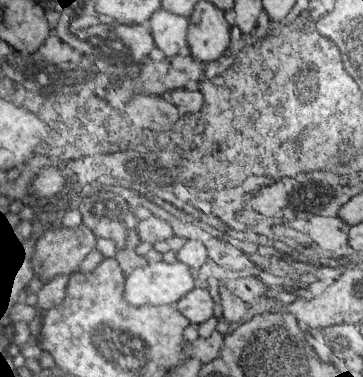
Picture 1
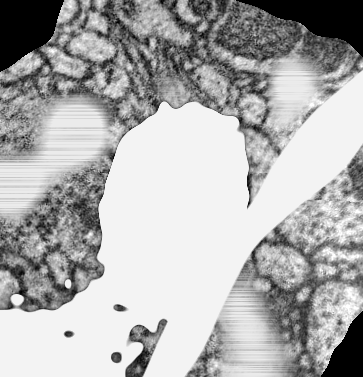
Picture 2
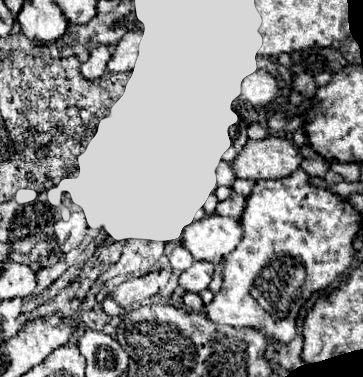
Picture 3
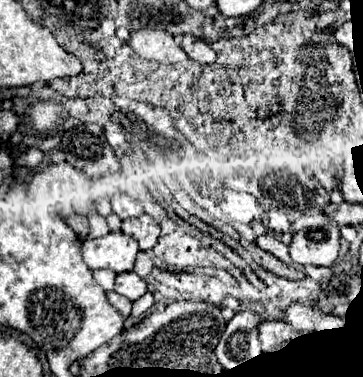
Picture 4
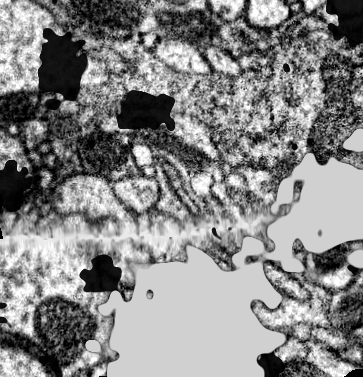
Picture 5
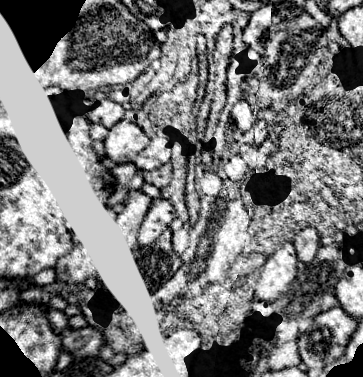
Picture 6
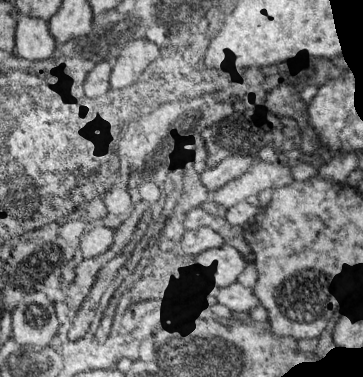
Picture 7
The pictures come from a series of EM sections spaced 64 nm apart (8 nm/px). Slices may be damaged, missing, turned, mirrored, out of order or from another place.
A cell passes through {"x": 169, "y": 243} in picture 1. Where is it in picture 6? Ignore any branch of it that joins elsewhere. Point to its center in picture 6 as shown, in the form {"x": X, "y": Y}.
{"x": 159, "y": 178}

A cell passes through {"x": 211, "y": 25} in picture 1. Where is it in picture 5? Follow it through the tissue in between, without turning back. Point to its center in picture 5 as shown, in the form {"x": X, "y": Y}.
{"x": 266, "y": 9}

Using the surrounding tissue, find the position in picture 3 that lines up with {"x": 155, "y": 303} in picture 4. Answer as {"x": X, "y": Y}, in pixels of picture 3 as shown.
{"x": 178, "y": 299}

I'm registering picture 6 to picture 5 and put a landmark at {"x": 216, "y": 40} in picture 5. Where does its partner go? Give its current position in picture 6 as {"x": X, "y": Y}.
{"x": 317, "y": 260}

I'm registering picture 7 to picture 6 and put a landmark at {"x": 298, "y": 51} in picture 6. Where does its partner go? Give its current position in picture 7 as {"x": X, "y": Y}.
{"x": 33, "y": 269}

